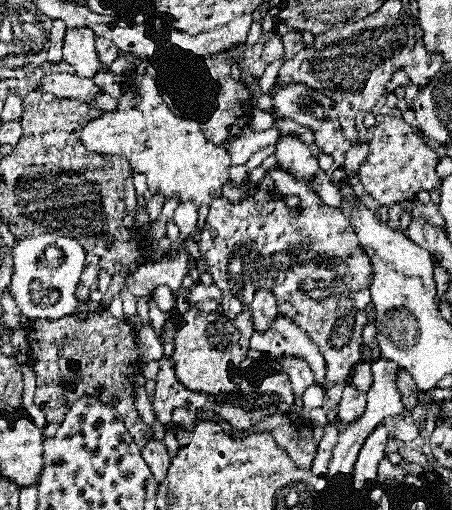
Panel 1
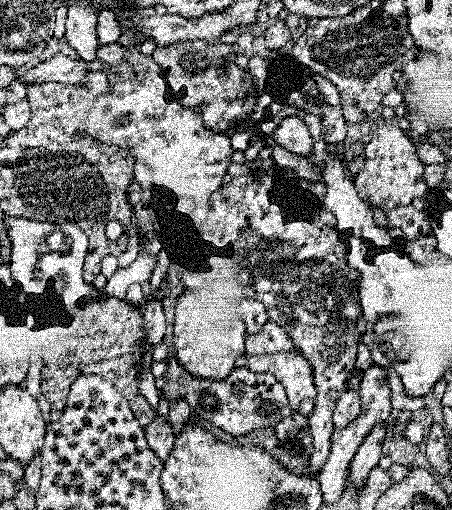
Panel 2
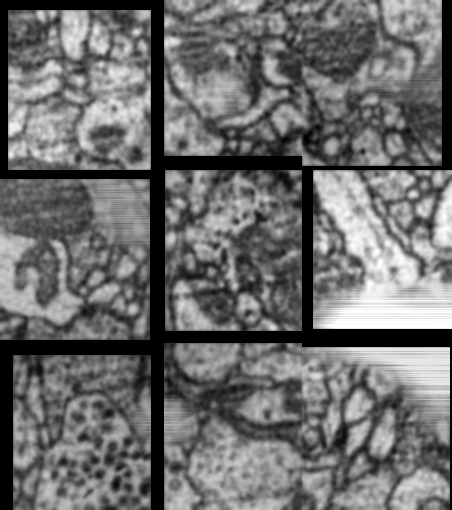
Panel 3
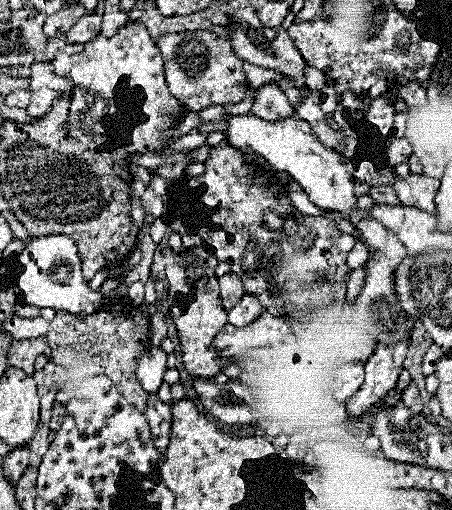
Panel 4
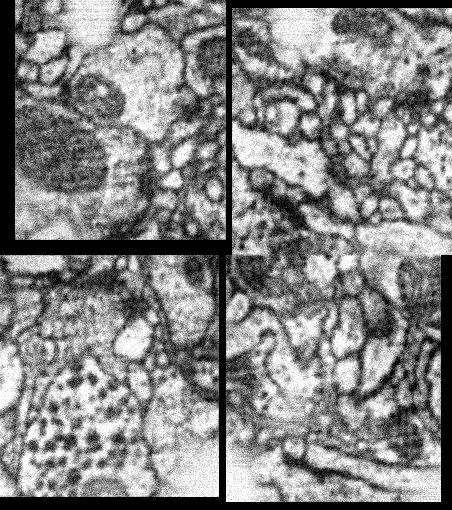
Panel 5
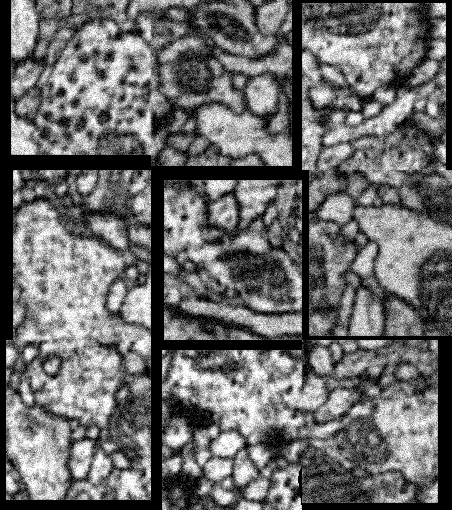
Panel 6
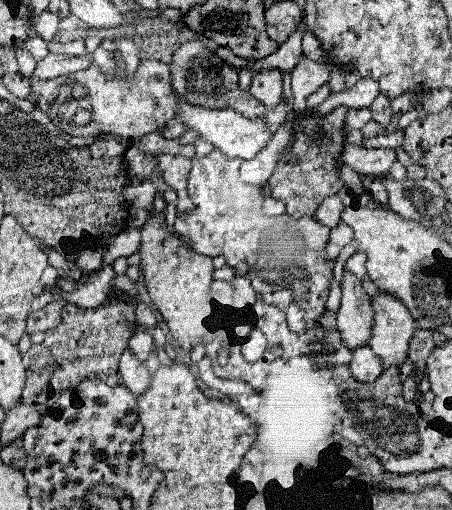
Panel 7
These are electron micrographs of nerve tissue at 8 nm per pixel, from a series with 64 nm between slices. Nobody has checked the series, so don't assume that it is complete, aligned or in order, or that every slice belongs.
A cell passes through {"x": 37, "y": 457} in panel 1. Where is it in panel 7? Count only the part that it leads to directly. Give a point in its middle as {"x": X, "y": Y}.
{"x": 0, "y": 376}

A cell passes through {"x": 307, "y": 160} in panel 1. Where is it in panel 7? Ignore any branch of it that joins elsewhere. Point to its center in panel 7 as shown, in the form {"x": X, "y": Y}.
{"x": 266, "y": 86}

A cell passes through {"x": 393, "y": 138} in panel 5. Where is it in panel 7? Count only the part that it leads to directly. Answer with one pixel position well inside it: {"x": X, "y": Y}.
{"x": 382, "y": 107}

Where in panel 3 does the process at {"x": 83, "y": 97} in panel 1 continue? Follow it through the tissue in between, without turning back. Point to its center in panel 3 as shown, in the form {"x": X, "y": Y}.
{"x": 31, "y": 91}

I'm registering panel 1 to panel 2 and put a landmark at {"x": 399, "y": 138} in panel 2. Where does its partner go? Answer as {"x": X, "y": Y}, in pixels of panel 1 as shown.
{"x": 404, "y": 126}

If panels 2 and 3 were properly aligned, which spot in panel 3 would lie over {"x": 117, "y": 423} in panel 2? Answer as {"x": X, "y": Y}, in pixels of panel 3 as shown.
{"x": 116, "y": 444}

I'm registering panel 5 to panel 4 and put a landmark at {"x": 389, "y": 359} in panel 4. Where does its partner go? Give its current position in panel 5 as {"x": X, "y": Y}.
{"x": 384, "y": 362}

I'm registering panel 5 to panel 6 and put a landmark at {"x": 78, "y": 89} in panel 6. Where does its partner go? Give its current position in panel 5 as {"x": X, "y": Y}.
{"x": 60, "y": 432}

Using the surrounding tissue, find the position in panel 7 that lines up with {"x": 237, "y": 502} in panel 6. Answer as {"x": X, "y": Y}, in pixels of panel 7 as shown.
{"x": 377, "y": 152}

